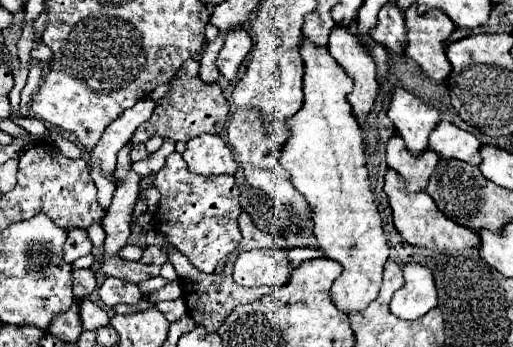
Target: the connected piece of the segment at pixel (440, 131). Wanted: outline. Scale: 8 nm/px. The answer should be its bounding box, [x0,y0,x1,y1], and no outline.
[430,122,480,166]

